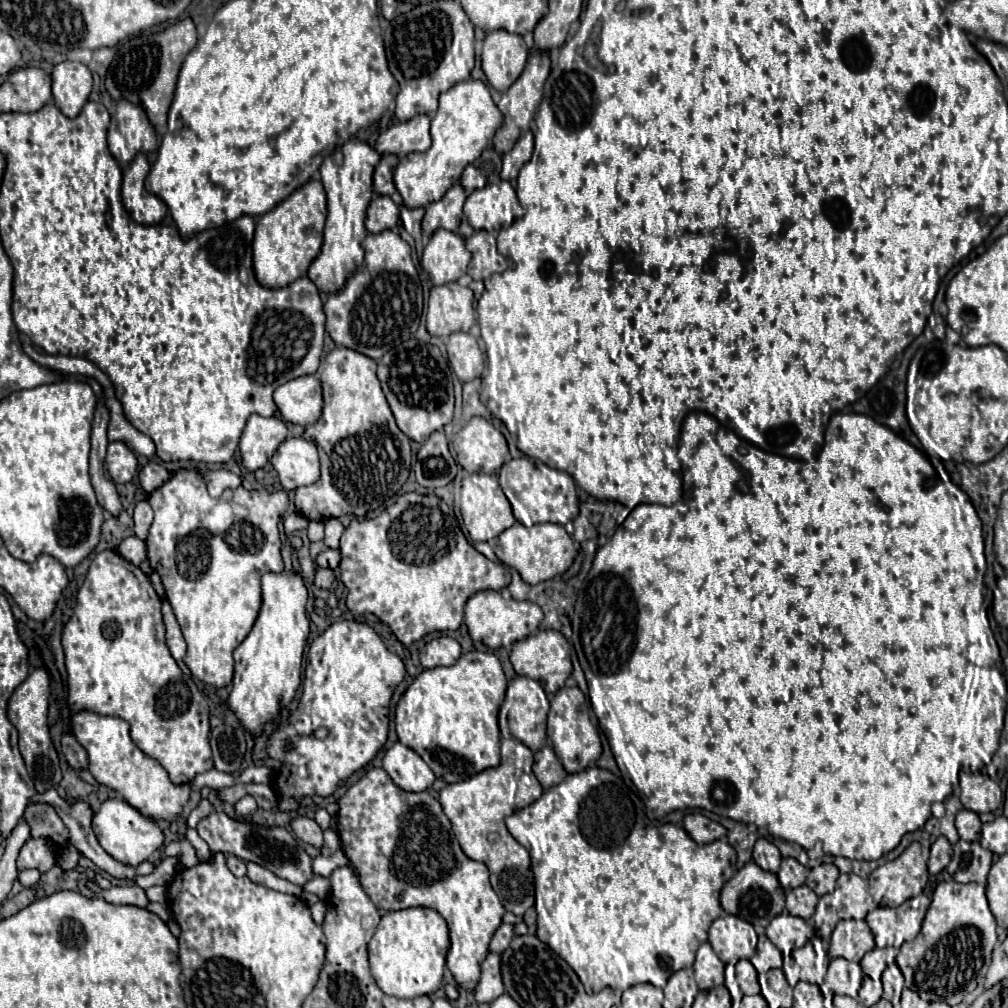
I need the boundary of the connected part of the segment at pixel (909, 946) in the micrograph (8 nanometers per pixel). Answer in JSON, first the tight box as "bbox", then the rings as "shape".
{"bbox":[896,880,998,1006],"shape":[[[954,880],[941,881],[934,894],[932,894],[932,904],[926,912],[924,924],[920,934],[912,940],[906,942],[898,956],[896,964],[902,970],[906,978],[906,988],[918,992],[918,996],[926,1002],[946,1002],[950,1006],[956,1006],[962,1002],[962,998],[972,992],[980,980],[984,980],[986,970],[990,966],[990,954],[992,948],[996,946],[998,936],[996,936],[996,920],[988,908],[984,886],[980,884],[956,884]]]}

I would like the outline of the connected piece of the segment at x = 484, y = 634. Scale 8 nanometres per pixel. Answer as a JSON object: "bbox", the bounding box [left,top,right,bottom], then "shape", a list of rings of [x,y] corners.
{"bbox":[464,590,544,648],"shape":[[[484,590],[484,592],[476,592],[468,604],[466,604],[466,612],[464,612],[464,622],[468,626],[470,638],[474,642],[482,642],[488,648],[502,648],[502,646],[512,646],[514,642],[534,634],[542,622],[544,614],[542,608],[534,602],[520,602],[520,600],[504,600],[500,592],[494,590]]]}

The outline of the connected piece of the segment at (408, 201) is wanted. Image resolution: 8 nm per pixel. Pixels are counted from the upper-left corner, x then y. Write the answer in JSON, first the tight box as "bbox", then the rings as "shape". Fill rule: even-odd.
{"bbox":[394,78,504,208],"shape":[[[470,78],[454,84],[448,92],[444,92],[430,122],[432,146],[426,152],[408,154],[404,160],[400,160],[394,172],[394,184],[404,198],[404,204],[408,208],[418,208],[440,200],[444,192],[460,180],[464,166],[472,164],[472,160],[484,152],[502,122],[504,116],[492,102],[490,90],[482,80]]]}

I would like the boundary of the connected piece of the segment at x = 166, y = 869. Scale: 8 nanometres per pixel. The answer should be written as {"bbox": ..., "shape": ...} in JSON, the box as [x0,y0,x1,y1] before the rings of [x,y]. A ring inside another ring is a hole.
{"bbox":[134,858,178,888],"shape":[[[166,858],[162,864],[158,864],[158,866],[154,868],[152,874],[140,876],[140,878],[136,878],[134,882],[136,882],[140,888],[150,888],[150,886],[156,886],[156,884],[168,886],[168,884],[174,880],[174,876],[176,876],[176,872],[174,872],[174,864],[176,864],[176,862],[178,862],[176,858]]]}

